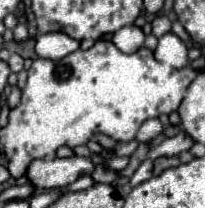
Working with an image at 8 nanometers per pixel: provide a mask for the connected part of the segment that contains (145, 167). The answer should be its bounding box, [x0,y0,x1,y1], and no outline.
[130,159,152,187]

